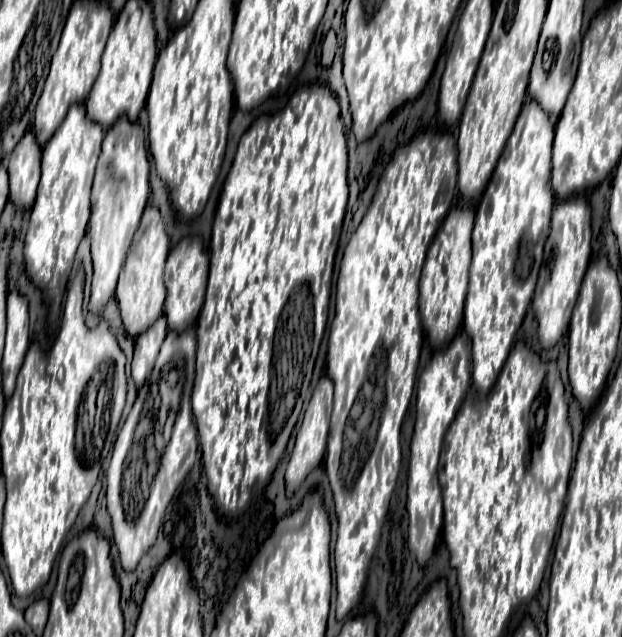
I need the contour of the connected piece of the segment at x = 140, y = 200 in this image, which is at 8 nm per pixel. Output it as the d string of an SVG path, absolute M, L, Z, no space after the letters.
M119 118L117 124L107 130L103 146L105 158L99 158L97 174L94 175L88 222L93 256L93 284L89 301L91 314L101 314L109 298L115 296L119 272L125 264L127 250L131 246L135 230L139 228L143 210L149 200L149 160L141 124L133 124L127 118Z

